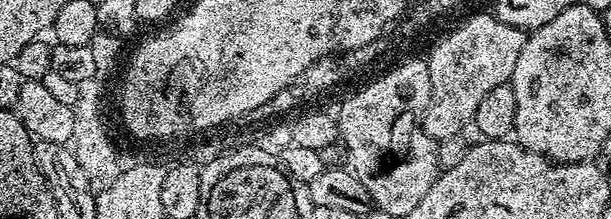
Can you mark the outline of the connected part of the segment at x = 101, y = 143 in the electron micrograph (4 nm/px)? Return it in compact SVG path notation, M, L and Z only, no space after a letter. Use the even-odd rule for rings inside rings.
M99 30L93 36L90 48L94 55L95 74L77 84L75 102L72 104L74 133L70 135L66 144L75 162L87 174L90 184L101 188L114 181L115 178L119 178L120 174L133 170L139 162L138 157L135 157L133 153L121 150L113 143L103 118L107 77L110 76L117 64L123 50L122 44L124 44L122 37L106 31Z

